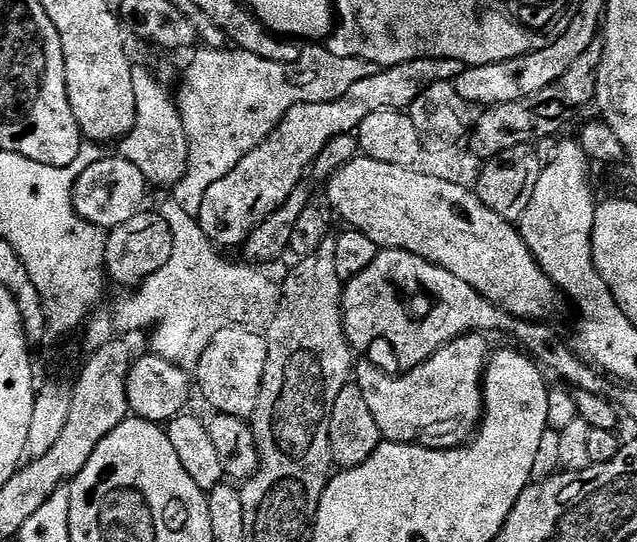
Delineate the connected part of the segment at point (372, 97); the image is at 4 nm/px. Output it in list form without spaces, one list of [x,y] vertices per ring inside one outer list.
[[[457,59],[406,61],[402,65],[376,70],[370,77],[358,81],[358,85],[350,85],[350,89],[346,89],[346,93],[342,93],[342,97],[338,97],[334,101],[294,105],[294,109],[290,109],[290,113],[286,113],[286,117],[282,117],[280,124],[254,150],[246,153],[246,157],[242,157],[242,161],[238,161],[238,165],[234,165],[234,169],[230,169],[230,173],[226,173],[226,177],[222,177],[222,181],[214,181],[214,185],[210,185],[210,189],[206,189],[206,201],[202,201],[198,222],[208,240],[215,243],[220,249],[225,249],[224,247],[239,248],[246,241],[249,233],[258,225],[262,225],[262,221],[266,221],[266,217],[273,215],[286,201],[286,197],[290,197],[290,193],[294,193],[294,189],[299,185],[301,179],[307,176],[308,168],[312,166],[318,153],[322,153],[322,149],[326,149],[326,145],[330,145],[330,141],[334,141],[334,137],[353,134],[359,128],[361,121],[370,117],[370,113],[379,111],[407,112],[411,103],[426,89],[430,89],[430,85],[455,81],[464,72],[465,66],[465,63]]]

